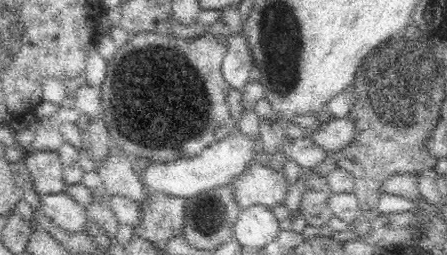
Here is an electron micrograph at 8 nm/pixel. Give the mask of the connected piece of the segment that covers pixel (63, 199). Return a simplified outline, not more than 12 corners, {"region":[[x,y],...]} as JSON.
{"region":[[66,192],[42,195],[38,208],[63,230],[85,231],[87,212]]}

